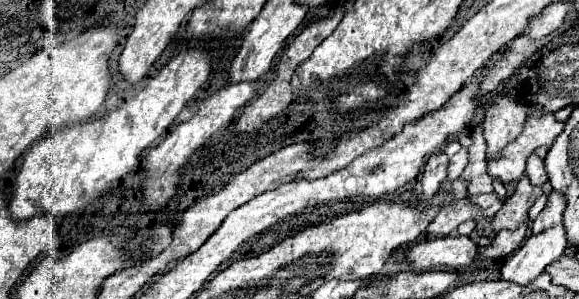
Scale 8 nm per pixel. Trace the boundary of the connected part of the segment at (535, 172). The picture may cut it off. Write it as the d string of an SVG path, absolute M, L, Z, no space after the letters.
M530 155L526 165L526 175L532 185L544 185L548 181L548 175L544 171L544 161L538 155Z

